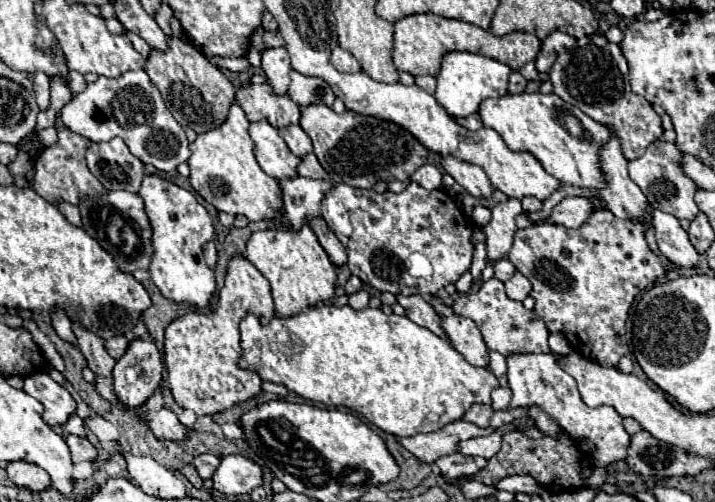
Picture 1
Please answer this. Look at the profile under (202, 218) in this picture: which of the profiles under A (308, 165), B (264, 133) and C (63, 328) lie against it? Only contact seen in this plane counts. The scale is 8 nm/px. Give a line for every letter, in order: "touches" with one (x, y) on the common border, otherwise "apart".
A: apart
B: apart
C: apart

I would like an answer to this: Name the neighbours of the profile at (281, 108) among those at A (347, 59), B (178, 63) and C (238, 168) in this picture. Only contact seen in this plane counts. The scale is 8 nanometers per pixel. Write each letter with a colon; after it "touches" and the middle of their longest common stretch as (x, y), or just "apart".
A: apart
B: touches (234, 93)
C: touches (243, 111)

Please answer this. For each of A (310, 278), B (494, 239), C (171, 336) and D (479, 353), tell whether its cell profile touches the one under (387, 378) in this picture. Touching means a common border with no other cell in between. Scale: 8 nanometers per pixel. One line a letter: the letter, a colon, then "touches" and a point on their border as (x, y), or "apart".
A: touches (303, 310)
B: apart
C: touches (240, 345)
D: touches (464, 357)

